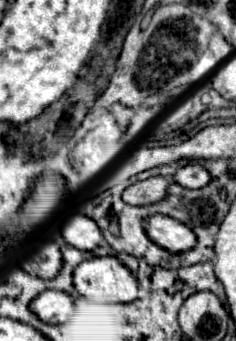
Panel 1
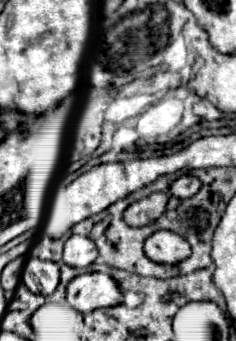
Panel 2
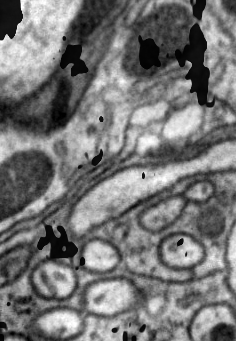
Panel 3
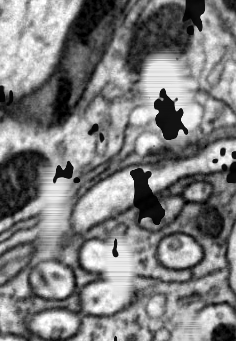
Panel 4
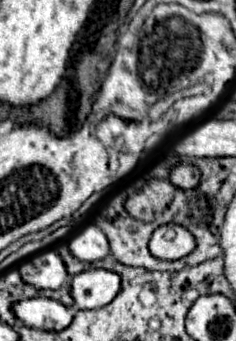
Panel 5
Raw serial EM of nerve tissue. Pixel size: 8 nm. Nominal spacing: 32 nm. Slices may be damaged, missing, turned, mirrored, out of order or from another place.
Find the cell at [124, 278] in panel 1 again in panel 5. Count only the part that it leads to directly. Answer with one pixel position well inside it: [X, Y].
[94, 289]

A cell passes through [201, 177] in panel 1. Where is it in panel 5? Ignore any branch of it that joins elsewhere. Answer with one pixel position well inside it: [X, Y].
[187, 177]

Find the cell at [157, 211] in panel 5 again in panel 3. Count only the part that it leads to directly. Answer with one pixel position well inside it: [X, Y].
[160, 216]

